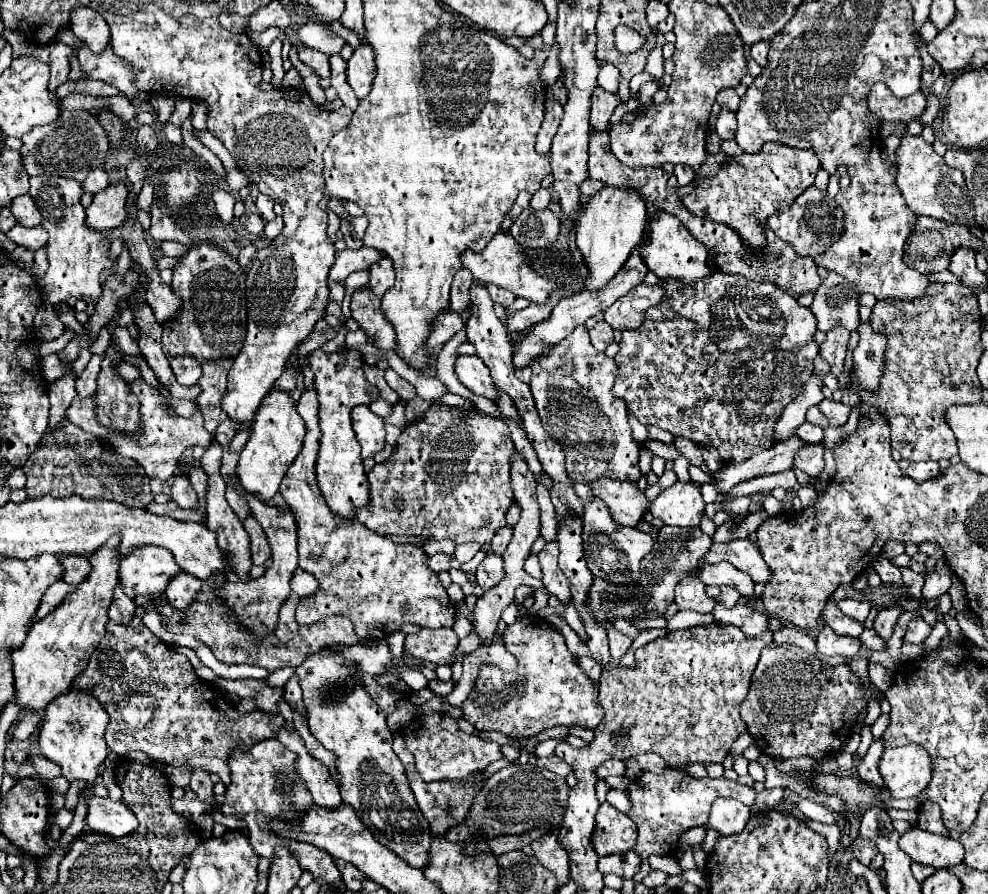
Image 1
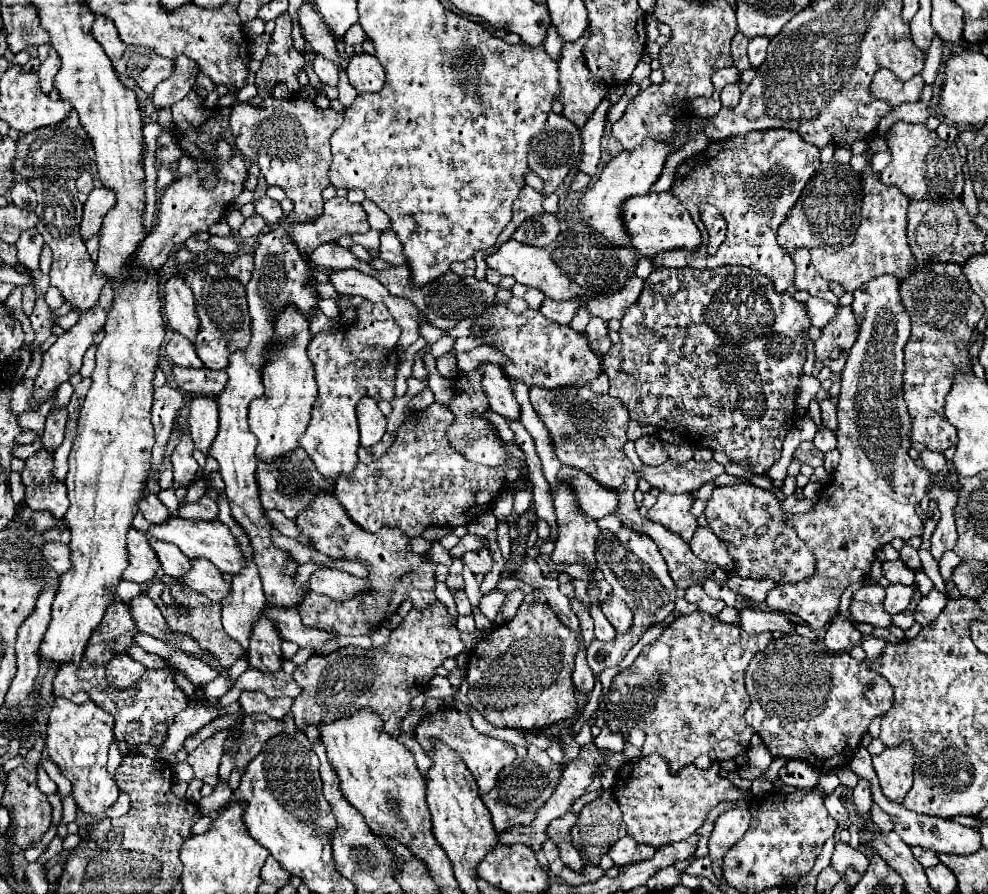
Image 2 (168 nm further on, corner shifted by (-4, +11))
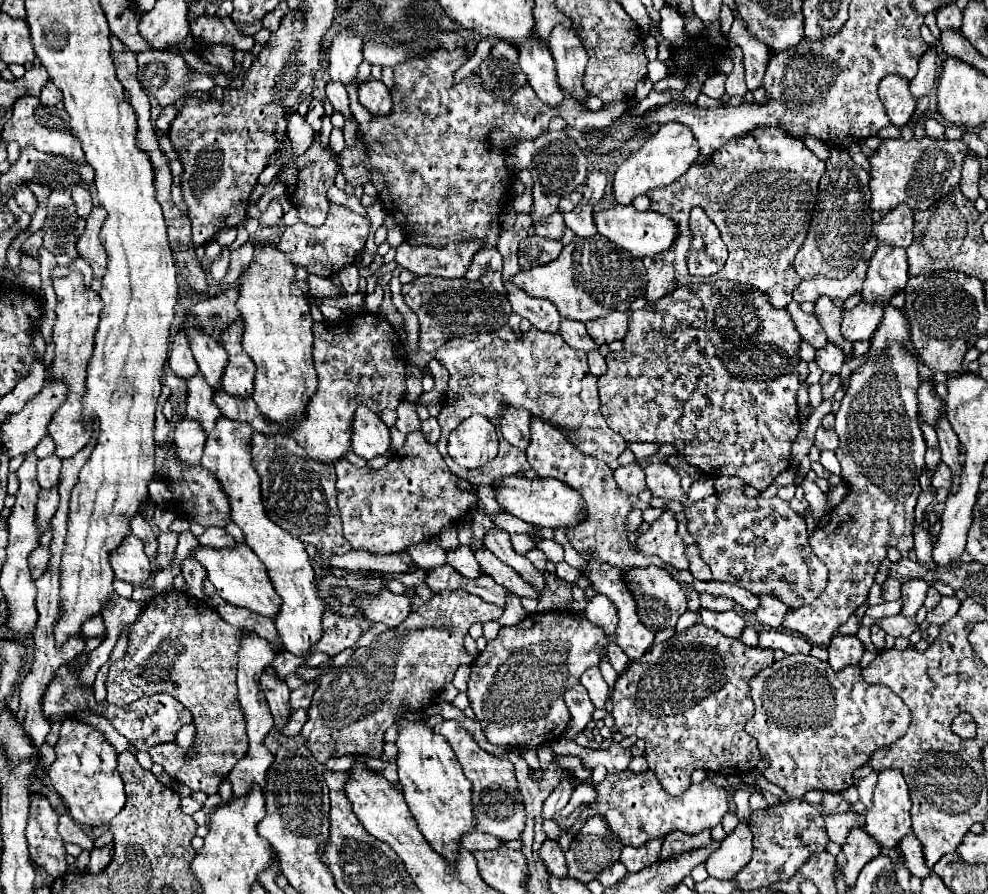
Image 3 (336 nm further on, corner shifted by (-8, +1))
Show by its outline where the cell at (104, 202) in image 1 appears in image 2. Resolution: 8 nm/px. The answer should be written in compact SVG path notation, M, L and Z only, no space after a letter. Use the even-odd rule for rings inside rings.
M95 188L89 194L89 198L83 206L83 222L81 222L81 232L79 232L85 240L99 234L105 214L107 214L107 210L111 210L115 206L115 202L117 202L115 192L111 192L107 188Z

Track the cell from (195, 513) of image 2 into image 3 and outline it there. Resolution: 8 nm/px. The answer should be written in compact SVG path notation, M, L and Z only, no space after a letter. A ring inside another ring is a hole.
M209 526L205 528L205 532L201 536L197 536L199 544L203 546L211 546L211 548L223 548L223 546L229 546L233 542L233 536L227 534L223 528L219 526Z

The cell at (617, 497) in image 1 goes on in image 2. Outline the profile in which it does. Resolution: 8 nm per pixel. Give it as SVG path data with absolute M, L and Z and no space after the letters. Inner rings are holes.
M563 466L557 476L559 476L561 484L571 486L571 490L575 492L579 510L583 514L591 516L593 520L603 518L617 508L617 500L619 500L617 492L611 492L611 490L595 484L595 480L589 476L583 476L581 470Z

